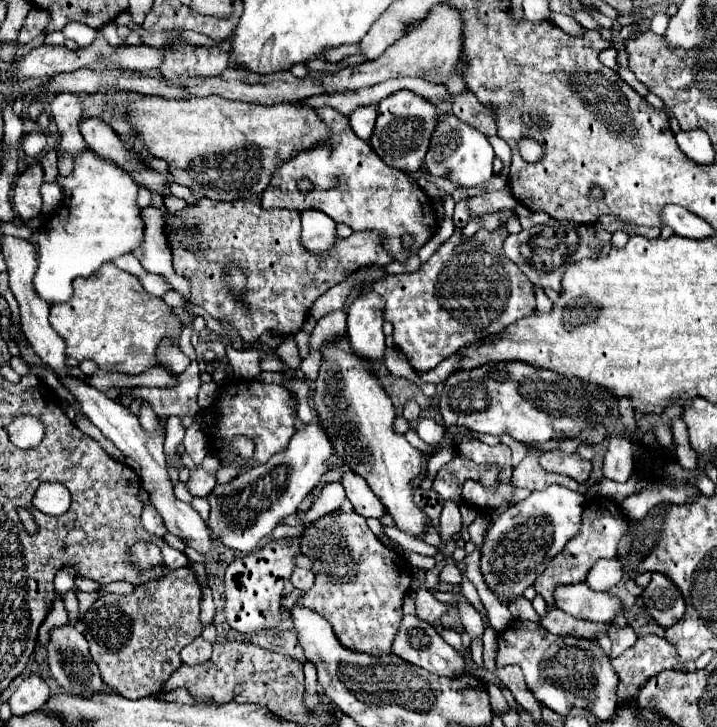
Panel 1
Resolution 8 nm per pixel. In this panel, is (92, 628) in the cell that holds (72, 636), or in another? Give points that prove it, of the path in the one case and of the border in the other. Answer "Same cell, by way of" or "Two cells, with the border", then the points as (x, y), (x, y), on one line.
Two cells, with the border (78, 625), (84, 637), (88, 640), (90, 655), (100, 670), (104, 684)

